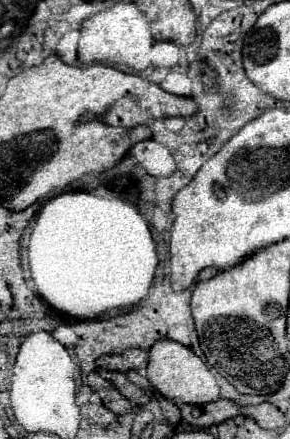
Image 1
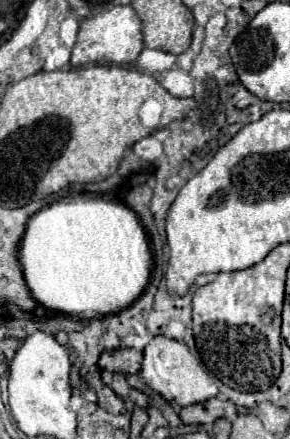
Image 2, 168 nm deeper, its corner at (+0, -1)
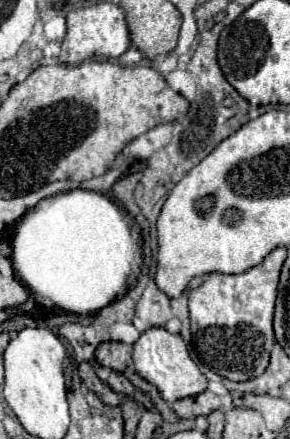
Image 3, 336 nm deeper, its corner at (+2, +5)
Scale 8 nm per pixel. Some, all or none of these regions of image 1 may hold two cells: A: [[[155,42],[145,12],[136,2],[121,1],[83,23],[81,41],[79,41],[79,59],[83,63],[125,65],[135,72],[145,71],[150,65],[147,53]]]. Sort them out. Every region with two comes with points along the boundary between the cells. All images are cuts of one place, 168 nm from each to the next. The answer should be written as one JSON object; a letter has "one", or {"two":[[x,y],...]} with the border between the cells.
{"A":"one"}

